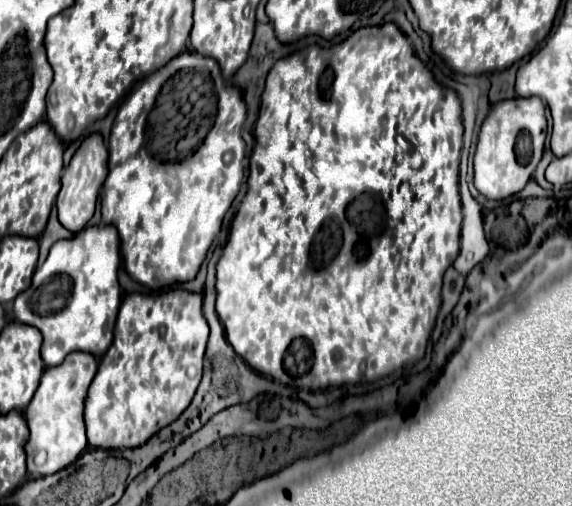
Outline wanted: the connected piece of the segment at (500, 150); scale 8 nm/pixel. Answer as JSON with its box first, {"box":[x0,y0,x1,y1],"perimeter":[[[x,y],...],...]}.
{"box":[474,97,546,199],"perimeter":[[[516,97],[494,103],[478,135],[478,145],[474,155],[476,189],[486,199],[506,199],[518,193],[530,181],[542,157],[544,139],[546,139],[546,111],[540,97]]]}

